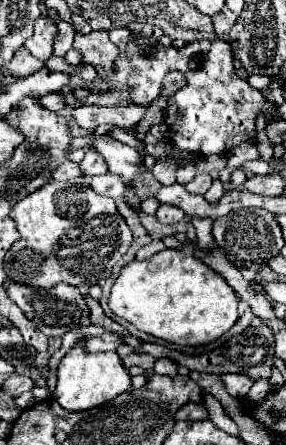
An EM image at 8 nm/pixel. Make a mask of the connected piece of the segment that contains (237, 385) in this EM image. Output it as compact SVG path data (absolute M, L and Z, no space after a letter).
M237 373L237 375L221 375L229 395L237 397L237 399L243 399L247 395L247 391L251 389L251 385L255 383L251 377L243 375L243 373Z

